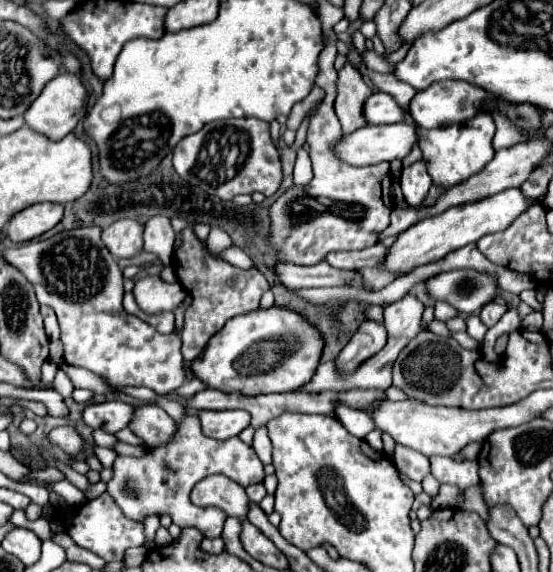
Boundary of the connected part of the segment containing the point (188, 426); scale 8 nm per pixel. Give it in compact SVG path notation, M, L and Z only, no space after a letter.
M186 413L182 421L178 421L178 429L168 443L144 447L146 453L142 457L118 455L112 465L112 479L106 483L106 491L114 497L116 505L120 505L122 513L140 523L148 515L170 515L174 525L182 529L194 527L204 537L216 539L220 537L228 515L218 507L196 507L190 501L192 487L214 471L226 471L226 477L242 487L260 483L264 479L264 465L250 445L242 443L238 437L226 441L204 437L200 431L200 421L192 413Z

